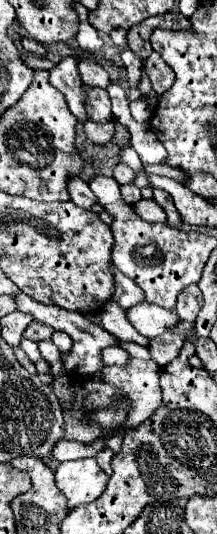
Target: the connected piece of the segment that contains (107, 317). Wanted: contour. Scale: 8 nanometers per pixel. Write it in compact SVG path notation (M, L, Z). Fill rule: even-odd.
M109 300L103 308L101 308L101 326L111 332L113 336L117 336L121 342L137 342L141 346L149 346L149 338L141 336L127 320L123 308L119 304L115 304L113 300Z

